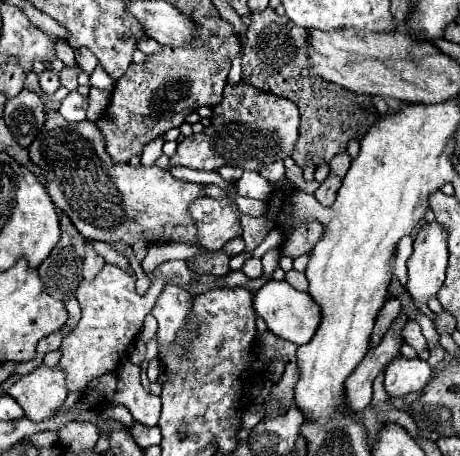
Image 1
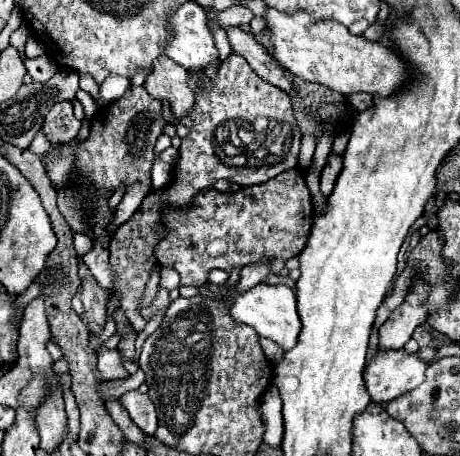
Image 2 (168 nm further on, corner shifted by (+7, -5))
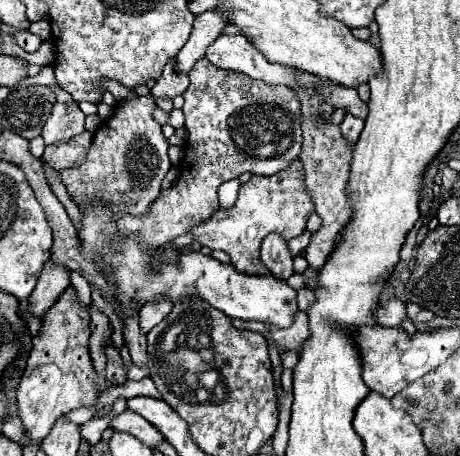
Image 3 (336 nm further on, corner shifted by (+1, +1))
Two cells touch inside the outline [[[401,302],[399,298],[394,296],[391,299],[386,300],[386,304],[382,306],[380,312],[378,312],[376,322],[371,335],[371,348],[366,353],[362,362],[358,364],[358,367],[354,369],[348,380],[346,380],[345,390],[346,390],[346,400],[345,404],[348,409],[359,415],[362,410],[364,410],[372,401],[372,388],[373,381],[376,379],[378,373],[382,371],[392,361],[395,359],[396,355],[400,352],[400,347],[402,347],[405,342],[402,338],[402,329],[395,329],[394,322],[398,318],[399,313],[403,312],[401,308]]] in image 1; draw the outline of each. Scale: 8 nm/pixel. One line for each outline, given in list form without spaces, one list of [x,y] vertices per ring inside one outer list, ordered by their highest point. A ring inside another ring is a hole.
[[[394,296],[386,300],[386,304],[382,306],[378,312],[376,322],[371,335],[371,347],[378,345],[388,329],[393,325],[395,319],[398,318],[399,313],[403,312],[399,298]]]
[[[394,323],[385,333],[382,341],[371,347],[362,362],[354,369],[348,380],[346,380],[346,400],[348,409],[359,415],[372,401],[373,381],[378,373],[382,371],[395,359],[405,342],[402,338],[402,329],[395,329]]]

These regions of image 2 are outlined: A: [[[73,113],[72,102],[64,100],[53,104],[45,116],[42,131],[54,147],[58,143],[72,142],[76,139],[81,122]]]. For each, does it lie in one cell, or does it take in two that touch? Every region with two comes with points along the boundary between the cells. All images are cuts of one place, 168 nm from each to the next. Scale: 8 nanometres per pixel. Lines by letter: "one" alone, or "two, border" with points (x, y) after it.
A: one

